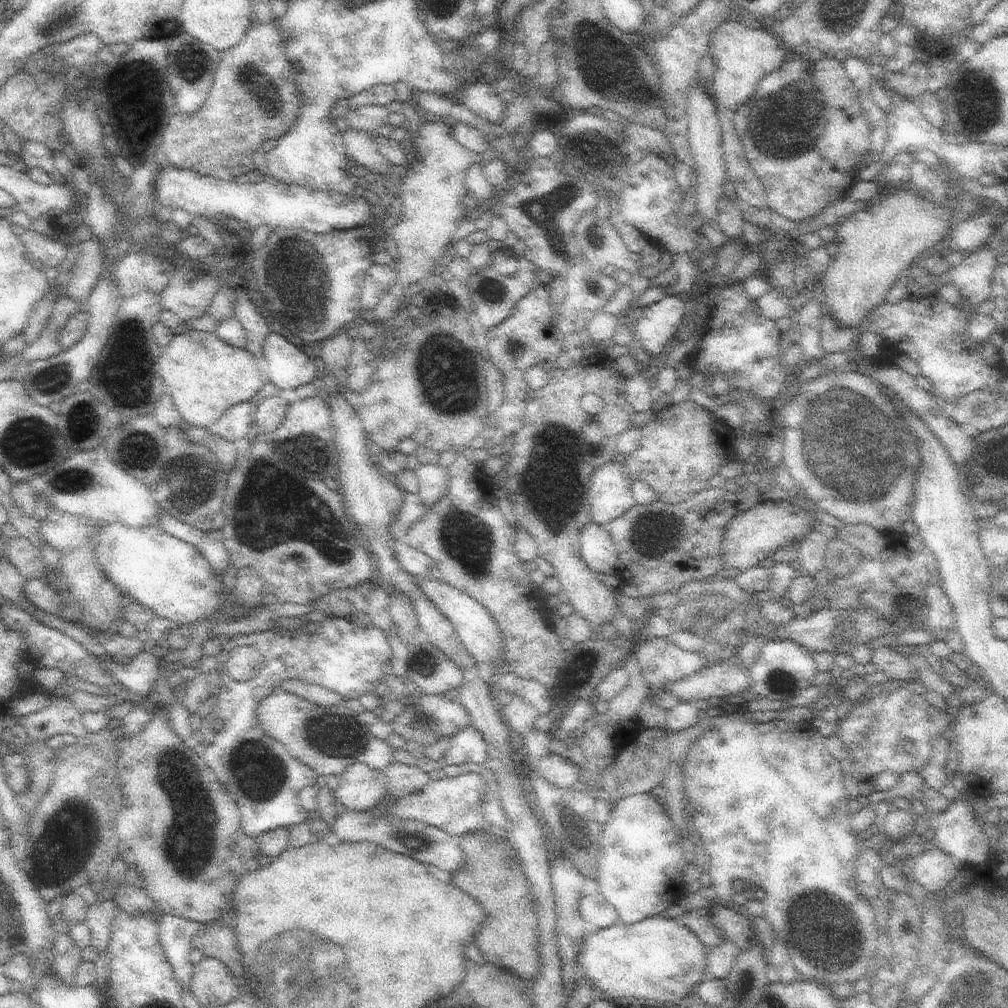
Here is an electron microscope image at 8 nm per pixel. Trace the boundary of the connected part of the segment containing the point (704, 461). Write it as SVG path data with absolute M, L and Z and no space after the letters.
M691 400L659 404L655 420L641 428L641 442L635 452L621 458L629 478L651 488L659 502L677 506L693 494L699 494L719 474L727 462L735 462L735 432L715 414Z

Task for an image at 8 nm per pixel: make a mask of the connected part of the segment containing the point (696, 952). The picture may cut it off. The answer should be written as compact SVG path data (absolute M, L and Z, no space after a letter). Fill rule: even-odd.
M665 914L633 926L615 924L587 936L577 960L581 966L581 980L587 980L599 992L605 992L609 1000L631 996L673 1004L681 1000L689 1002L697 994L697 988L709 978L709 950L705 944L681 920L669 920Z

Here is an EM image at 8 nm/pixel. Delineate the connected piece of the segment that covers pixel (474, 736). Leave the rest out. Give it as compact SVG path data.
M469 724L455 732L449 740L449 746L445 750L445 764L447 766L475 766L481 770L487 762L487 746L481 738L481 734Z

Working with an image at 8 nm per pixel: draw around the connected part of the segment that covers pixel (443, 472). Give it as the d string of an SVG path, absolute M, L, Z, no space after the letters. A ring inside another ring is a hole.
M417 464L415 474L419 478L419 496L427 506L427 510L431 510L447 494L447 484L449 484L447 468Z

